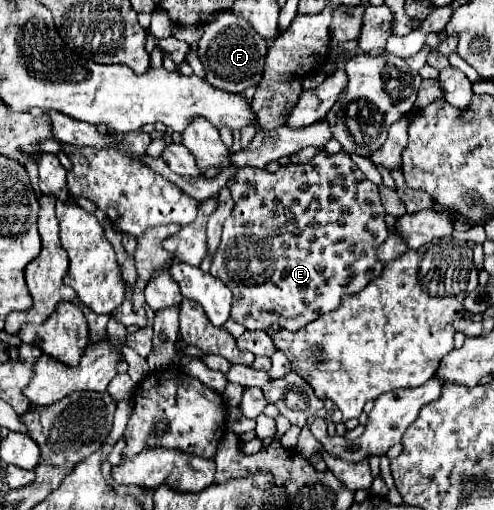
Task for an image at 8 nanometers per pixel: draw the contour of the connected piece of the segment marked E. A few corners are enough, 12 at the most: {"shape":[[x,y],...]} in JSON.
{"shape":[[343,152],[239,168],[211,276],[247,330],[297,332],[385,264]]}

